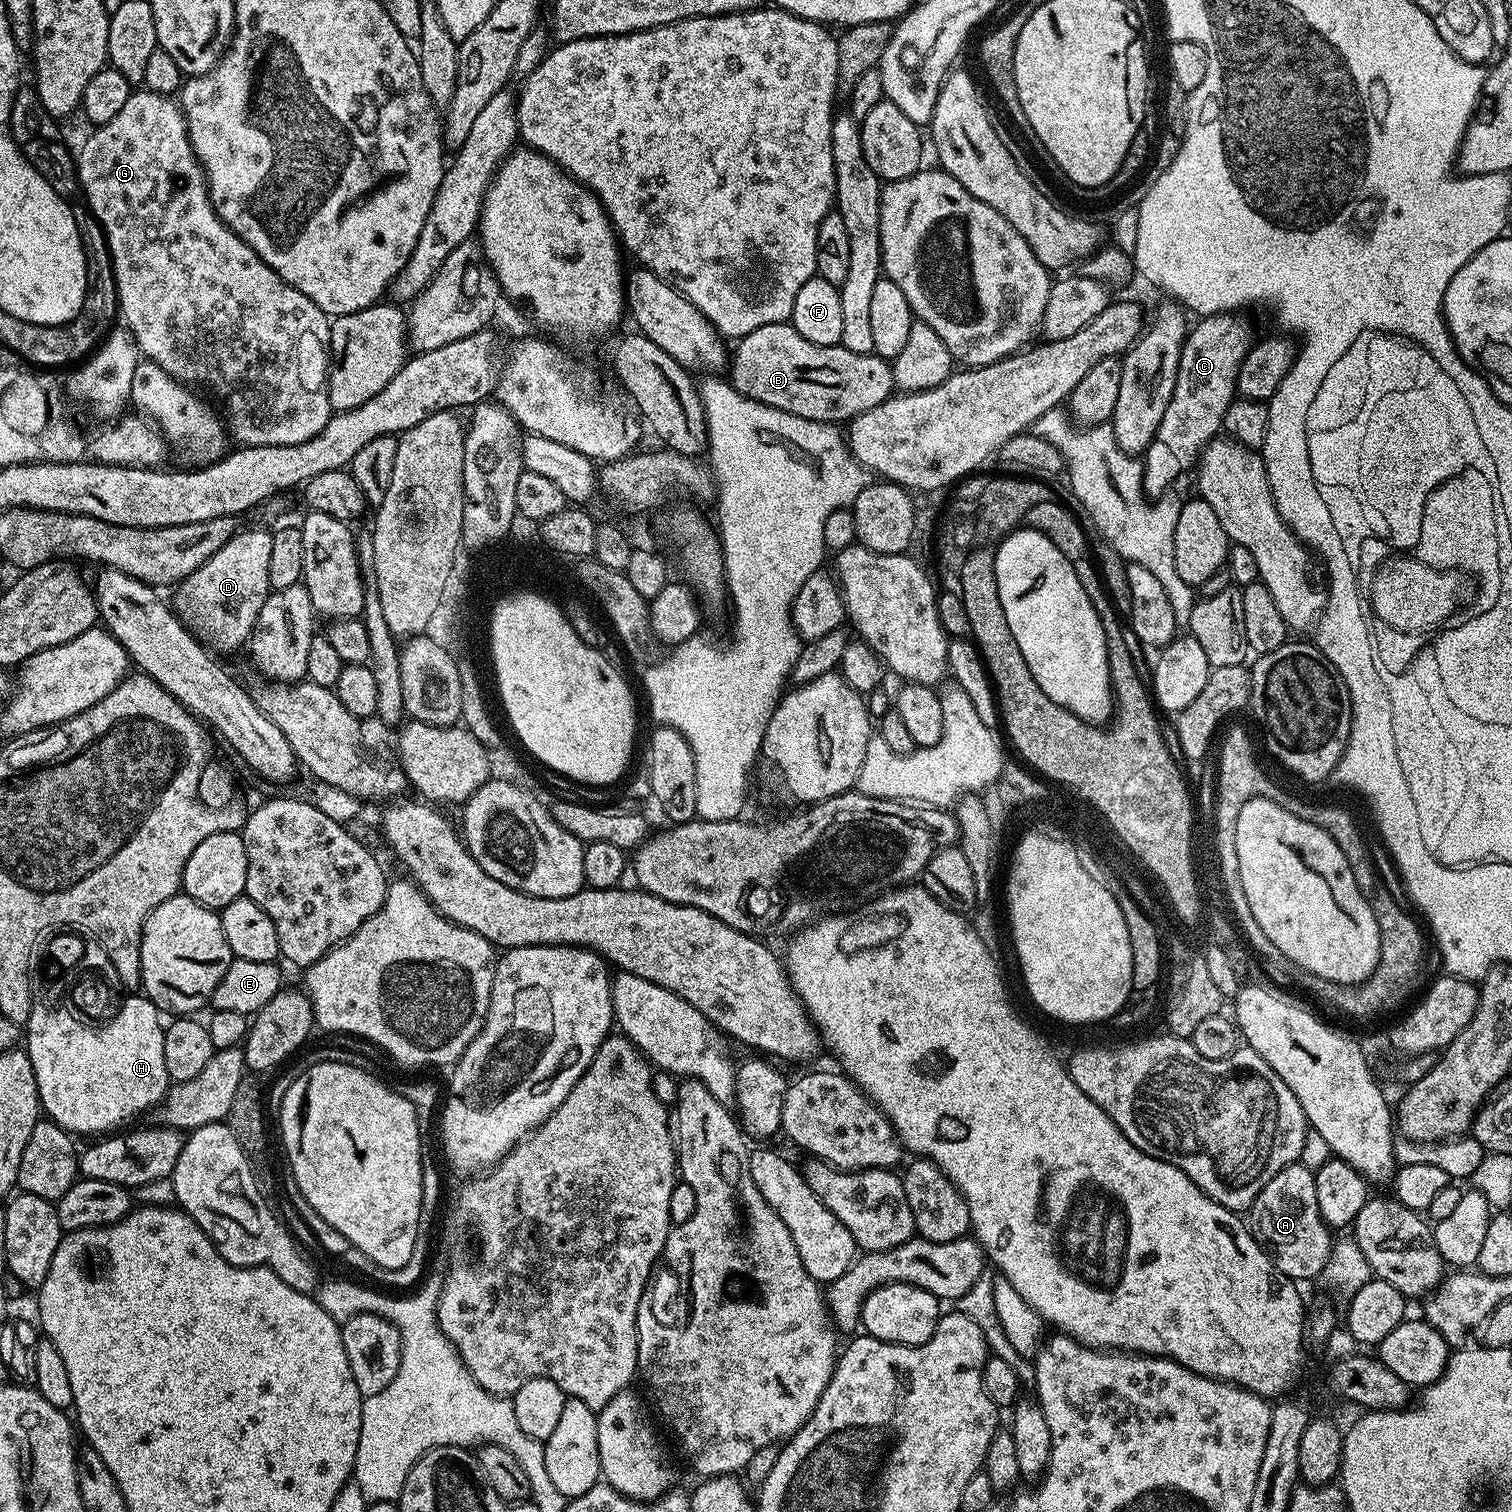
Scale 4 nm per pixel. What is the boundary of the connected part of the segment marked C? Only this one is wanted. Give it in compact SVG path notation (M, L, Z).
M1219 312L1216 316L1197 319L1189 327L1170 406L1166 406L1166 414L1162 414L1150 446L1142 454L1144 490L1149 497L1165 495L1171 489L1168 487L1199 461L1201 452L1223 429L1224 415L1236 396L1238 366L1254 343L1252 328L1242 317Z

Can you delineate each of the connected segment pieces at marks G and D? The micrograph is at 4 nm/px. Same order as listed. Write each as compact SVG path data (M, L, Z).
M147 90L133 91L130 98L126 98L126 106L110 118L110 122L91 129L92 133L84 140L80 148L80 157L76 160L76 168L80 171L80 184L84 187L86 207L95 216L96 221L104 228L104 237L108 240L108 249L112 255L114 278L116 279L117 298L119 300L119 315L124 316L126 325L141 353L151 363L156 364L170 378L174 378L185 388L209 392L216 396L220 403L219 411L230 429L230 436L237 445L257 448L258 446L298 446L326 426L328 417L333 415L328 405L328 369L330 367L330 353L328 351L328 333L330 331L329 317L324 315L306 294L294 290L238 234L234 234L222 222L222 218L214 210L212 199L208 196L208 177L204 175L204 165L197 160L194 150L190 146L188 124L184 121L184 110L171 96L154 94Z
M241 527L218 554L180 581L175 611L196 639L213 653L236 652L249 643L262 602L266 602L270 591L271 541L269 529Z

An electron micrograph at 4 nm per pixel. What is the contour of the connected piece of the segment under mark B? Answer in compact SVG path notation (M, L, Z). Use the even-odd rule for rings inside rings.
M790 322L758 326L758 330L739 337L737 344L740 345L734 348L730 356L732 387L746 398L786 410L786 414L798 414L798 418L827 424L840 420L851 422L855 416L861 416L866 410L874 410L874 406L886 402L896 388L891 363L881 356L870 352L858 354L854 350L846 350L841 343L830 346L815 344L810 342L810 338L802 338Z

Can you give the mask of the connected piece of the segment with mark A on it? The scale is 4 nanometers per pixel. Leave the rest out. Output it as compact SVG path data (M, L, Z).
M1302 1163L1286 1166L1254 1198L1246 1210L1248 1231L1270 1258L1278 1272L1289 1280L1315 1281L1326 1258L1332 1252L1334 1236L1318 1214L1318 1198L1314 1191L1315 1171Z

